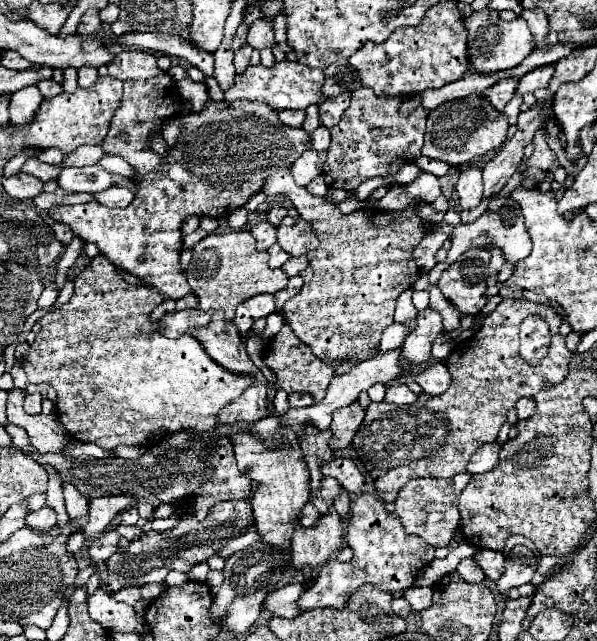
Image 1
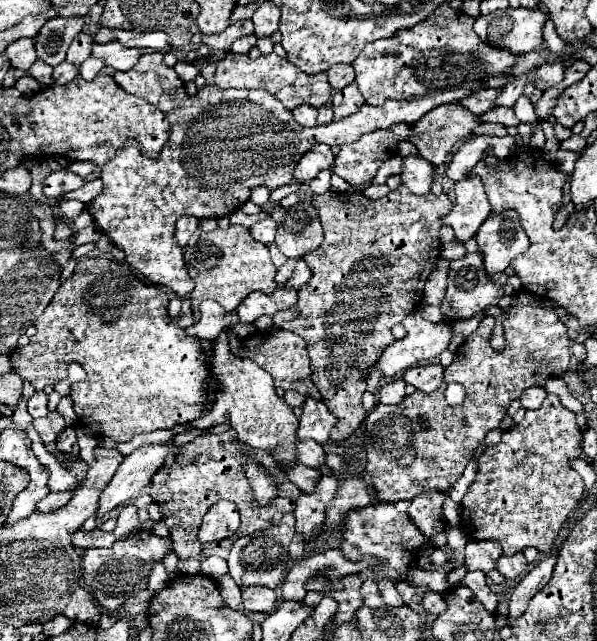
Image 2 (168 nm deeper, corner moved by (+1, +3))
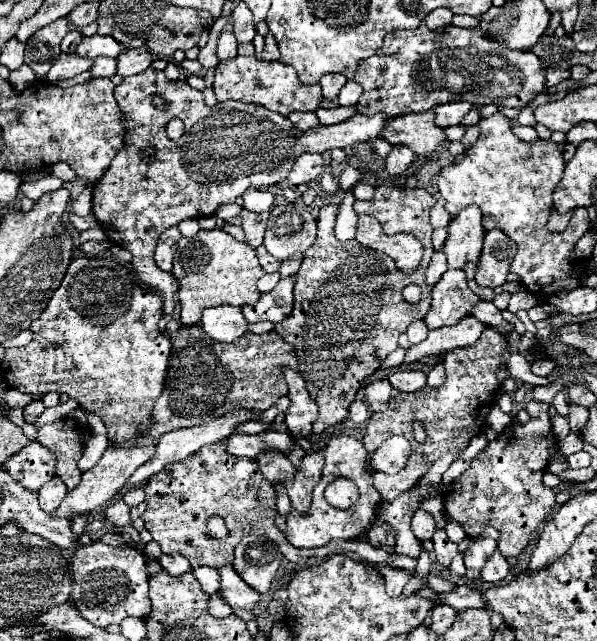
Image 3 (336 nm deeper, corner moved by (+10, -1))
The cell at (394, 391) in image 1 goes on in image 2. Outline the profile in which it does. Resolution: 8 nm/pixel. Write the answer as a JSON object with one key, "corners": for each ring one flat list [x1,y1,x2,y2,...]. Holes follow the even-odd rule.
{"corners":[[401,378,387,382,379,388,379,402,381,404,399,404,403,398,405,398,405,382]]}

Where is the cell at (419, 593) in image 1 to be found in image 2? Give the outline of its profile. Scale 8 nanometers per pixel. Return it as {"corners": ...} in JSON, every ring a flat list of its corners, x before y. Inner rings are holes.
{"corners":[[427,592,425,598,423,598,423,608,425,608,427,612,439,616,441,612,447,610,447,602,445,602,445,598,443,598,441,594,437,594,437,592]]}

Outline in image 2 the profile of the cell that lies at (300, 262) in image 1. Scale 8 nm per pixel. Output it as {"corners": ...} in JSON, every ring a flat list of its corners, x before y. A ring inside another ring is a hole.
{"corners":[[289,258,289,260,277,270,277,274,275,274,275,282,277,282,279,286,283,286,283,284,289,280,289,276,291,276,291,272,293,272,293,268,295,268,295,262,297,262,297,260]]}

